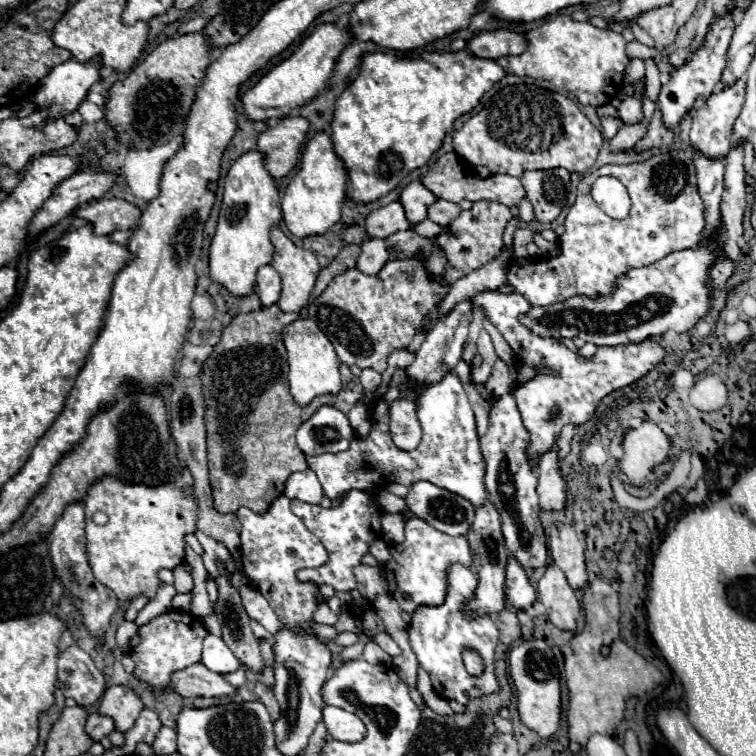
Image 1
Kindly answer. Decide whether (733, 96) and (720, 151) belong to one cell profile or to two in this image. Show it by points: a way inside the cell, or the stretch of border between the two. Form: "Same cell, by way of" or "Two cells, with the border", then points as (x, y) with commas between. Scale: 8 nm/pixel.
Same cell, by way of (721, 123)

